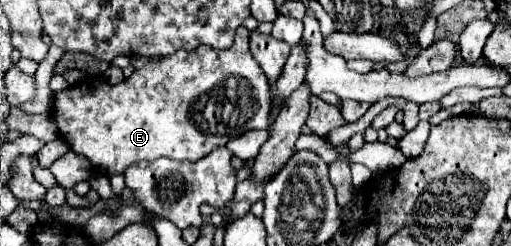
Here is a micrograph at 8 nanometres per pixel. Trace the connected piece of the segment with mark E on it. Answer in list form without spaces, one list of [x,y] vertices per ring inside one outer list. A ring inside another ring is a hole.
[[[240,26],[236,30],[234,44],[226,50],[214,50],[210,46],[200,46],[192,52],[178,50],[170,56],[162,56],[158,62],[148,62],[144,68],[134,70],[130,78],[118,84],[108,84],[98,76],[86,78],[54,94],[52,118],[70,148],[88,158],[92,168],[108,178],[122,174],[136,162],[150,162],[162,156],[180,162],[196,162],[210,154],[216,146],[226,146],[230,138],[242,136],[248,130],[268,128],[268,80],[260,64],[252,58],[248,44],[250,30]]]

